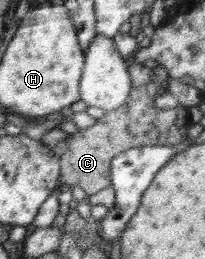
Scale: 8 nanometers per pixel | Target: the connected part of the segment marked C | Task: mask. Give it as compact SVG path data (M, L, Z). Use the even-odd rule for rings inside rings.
M132 64L131 67L131 93L126 102L115 110L107 111L101 119L96 121L89 129L79 130L77 133L66 133L60 128L54 128L44 133L41 142L46 144L60 160L62 167L62 182L65 187L80 187L87 195L92 195L108 187L111 175L111 162L115 157L129 149L142 146L170 146L179 145L182 139L186 140L188 131L188 111L186 106L179 105L172 109L158 109L154 105L154 99L158 97L158 91L168 91L168 73L166 68L157 66L150 68L144 64Z

